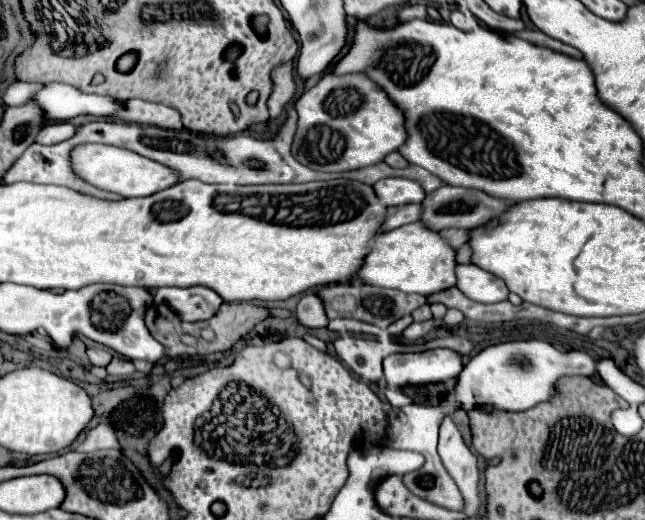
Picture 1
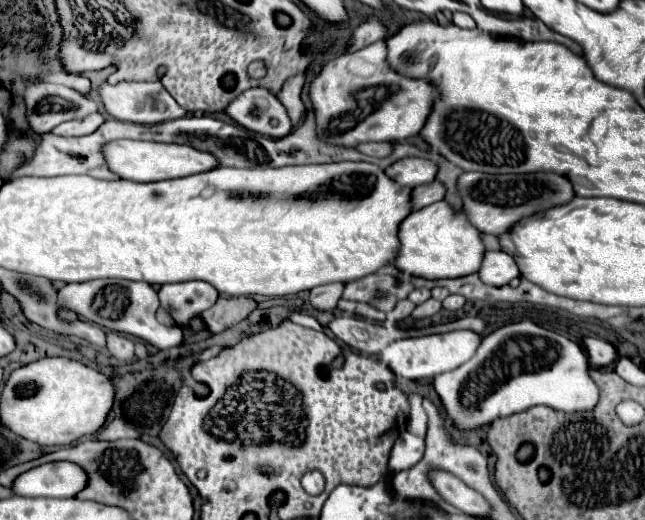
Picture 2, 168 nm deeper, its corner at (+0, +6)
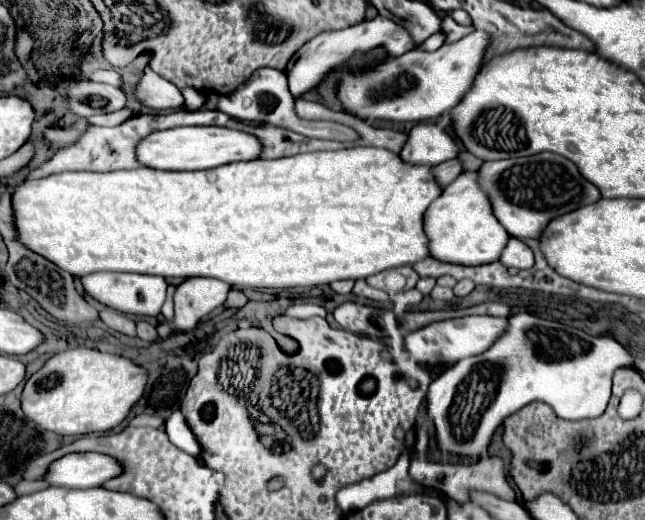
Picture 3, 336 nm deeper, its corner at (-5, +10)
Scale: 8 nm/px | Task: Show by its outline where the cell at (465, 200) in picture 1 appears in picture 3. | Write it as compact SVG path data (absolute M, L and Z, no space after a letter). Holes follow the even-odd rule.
M539 153L537 157L489 161L477 171L479 187L493 205L493 215L511 237L537 239L545 225L563 213L595 203L599 189L581 177L579 169L565 157L555 153Z

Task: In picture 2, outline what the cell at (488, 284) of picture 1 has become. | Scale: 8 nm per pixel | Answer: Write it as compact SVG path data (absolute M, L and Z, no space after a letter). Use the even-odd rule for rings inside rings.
M488 251L484 255L482 267L478 271L480 279L488 285L496 285L502 287L506 283L510 283L510 279L520 277L520 269L516 265L516 261L512 261L512 257L504 251Z

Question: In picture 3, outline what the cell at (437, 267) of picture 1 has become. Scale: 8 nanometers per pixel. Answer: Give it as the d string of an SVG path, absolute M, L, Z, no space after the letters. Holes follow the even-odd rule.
M461 173L449 189L429 205L423 217L423 231L429 239L429 255L437 261L453 263L453 265L485 265L499 259L509 235L501 229L499 221L493 219L493 211L485 193L481 193L477 185L475 173Z

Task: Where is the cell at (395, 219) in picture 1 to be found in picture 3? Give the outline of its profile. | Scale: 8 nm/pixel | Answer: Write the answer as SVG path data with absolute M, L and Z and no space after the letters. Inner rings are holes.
M453 159L453 161L445 161L445 165L437 165L433 169L433 177L437 181L437 185L441 189L445 189L449 183L453 183L461 173L461 163L459 159Z

